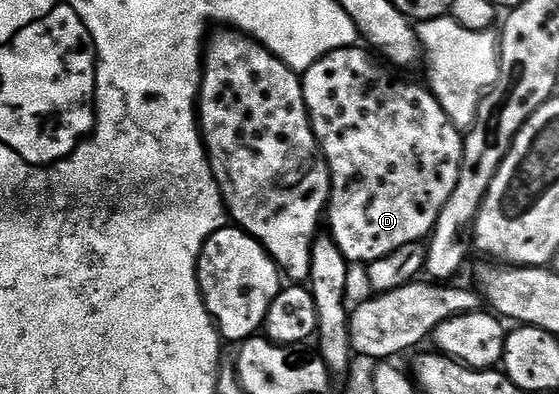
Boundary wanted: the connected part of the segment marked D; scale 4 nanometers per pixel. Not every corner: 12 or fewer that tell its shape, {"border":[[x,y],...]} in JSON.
{"border":[[369,49],[301,75],[351,264],[422,242],[460,176],[433,89]]}

